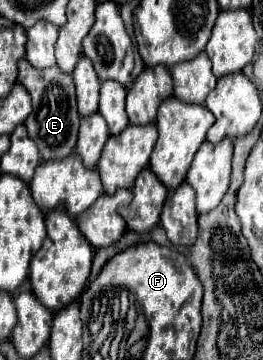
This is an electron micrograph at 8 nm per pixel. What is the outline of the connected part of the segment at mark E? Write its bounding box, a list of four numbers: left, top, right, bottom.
[19,58,79,160]

